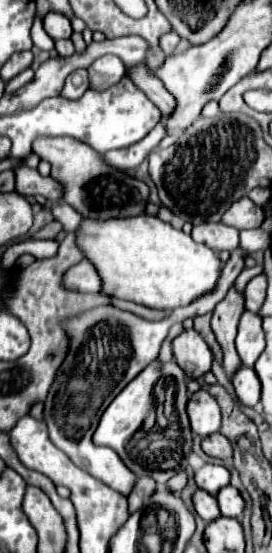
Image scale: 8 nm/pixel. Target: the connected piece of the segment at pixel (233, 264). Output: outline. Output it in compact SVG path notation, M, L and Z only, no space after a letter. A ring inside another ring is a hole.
M234 250L220 272L220 282L216 282L216 290L210 290L208 294L204 294L204 298L198 298L188 306L176 308L164 320L150 322L116 306L98 306L94 310L70 318L68 326L64 326L70 336L70 352L62 368L58 370L58 376L44 404L44 420L50 432L50 440L62 452L66 452L66 456L76 466L102 480L118 494L128 496L128 490L132 490L132 482L136 482L136 476L124 466L124 462L112 448L100 448L92 442L92 434L98 426L100 414L130 380L134 380L152 360L156 360L160 344L174 322L182 322L184 318L202 316L214 310L214 306L226 296L226 292L242 272L244 256L244 250Z

